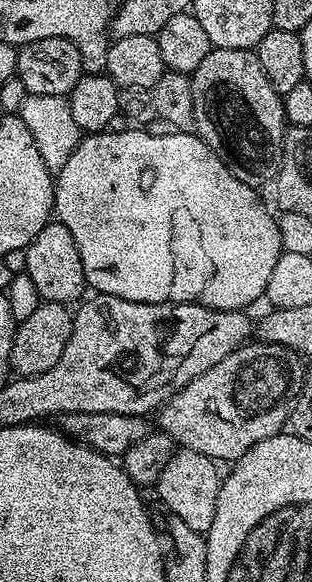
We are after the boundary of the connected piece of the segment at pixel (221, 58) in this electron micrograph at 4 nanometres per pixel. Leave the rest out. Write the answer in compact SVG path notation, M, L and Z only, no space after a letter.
M213 48L203 58L201 65L191 73L193 93L195 94L195 132L205 141L211 151L239 178L239 182L260 189L261 184L276 181L277 171L281 169L283 158L283 142L287 131L287 121L282 93L276 92L263 74L263 66L259 66L256 51L248 48L231 50L230 48Z

